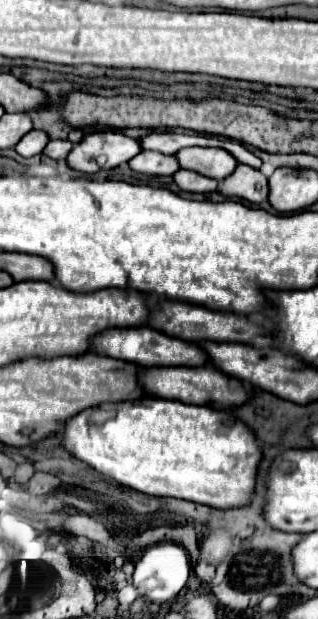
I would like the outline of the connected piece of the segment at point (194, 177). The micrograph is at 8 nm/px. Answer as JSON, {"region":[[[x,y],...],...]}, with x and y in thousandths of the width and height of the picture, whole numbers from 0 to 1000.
{"region":[[[560,275],[547,281],[547,294],[566,300],[566,307],[579,310],[673,310],[686,304],[686,291],[667,291],[667,288],[648,288],[623,278],[604,278],[604,275]]]}

